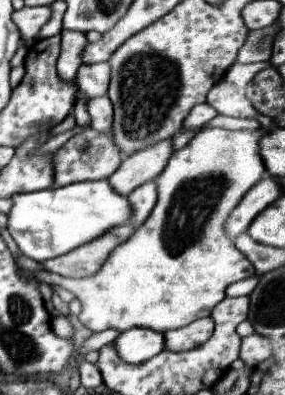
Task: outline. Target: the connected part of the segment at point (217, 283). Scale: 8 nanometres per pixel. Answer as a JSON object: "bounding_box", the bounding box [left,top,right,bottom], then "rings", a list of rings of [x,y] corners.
{"bounding_box":[33,129,266,333],"rings":[[[204,129],[204,131],[198,131],[198,133],[194,135],[194,139],[192,139],[186,147],[182,147],[180,151],[174,151],[174,153],[172,153],[168,165],[166,165],[164,171],[158,175],[158,179],[156,179],[156,185],[158,185],[158,203],[156,203],[154,211],[150,213],[148,221],[146,221],[144,225],[140,225],[128,241],[120,243],[120,245],[110,253],[110,257],[106,259],[106,263],[102,265],[102,269],[100,269],[98,273],[94,273],[94,275],[90,275],[90,277],[84,277],[84,279],[67,279],[48,271],[35,271],[33,274],[42,282],[59,285],[71,291],[81,303],[81,312],[78,315],[79,321],[84,323],[88,329],[92,329],[92,331],[104,331],[104,329],[126,331],[126,329],[130,329],[130,327],[146,327],[146,329],[154,329],[154,331],[164,333],[164,331],[170,331],[170,329],[180,329],[180,327],[184,327],[184,325],[190,325],[190,323],[196,321],[196,319],[210,317],[212,309],[226,297],[224,291],[226,291],[226,287],[228,287],[230,283],[236,283],[236,281],[240,281],[240,279],[248,279],[248,277],[256,275],[254,265],[250,265],[250,261],[236,249],[234,241],[232,241],[230,237],[226,237],[226,233],[224,233],[224,223],[226,223],[226,217],[230,215],[230,211],[234,209],[234,205],[238,205],[240,197],[242,197],[242,195],[262,177],[262,173],[266,171],[260,155],[258,155],[258,139],[262,137],[262,133],[264,133],[264,129],[258,129],[258,131],[226,131],[226,129]]]}

